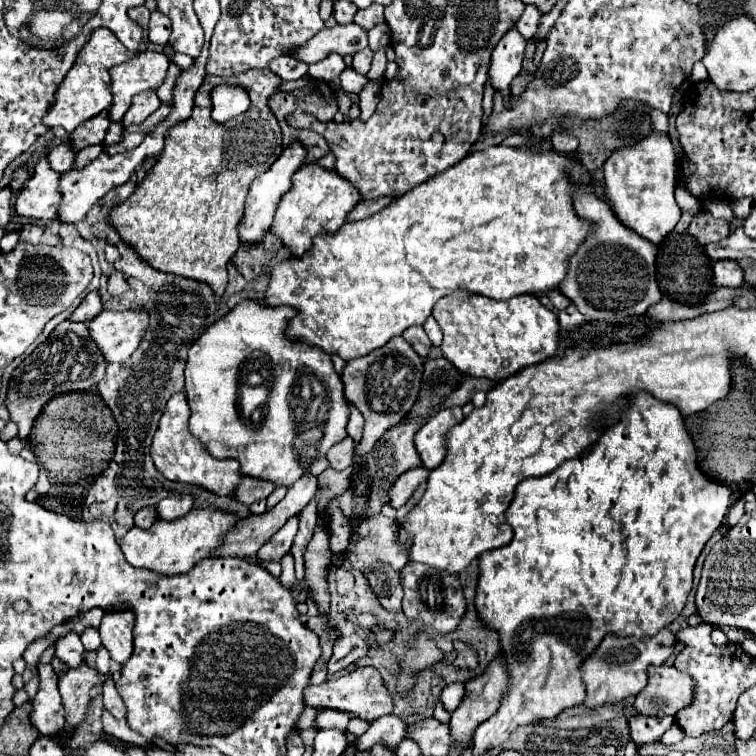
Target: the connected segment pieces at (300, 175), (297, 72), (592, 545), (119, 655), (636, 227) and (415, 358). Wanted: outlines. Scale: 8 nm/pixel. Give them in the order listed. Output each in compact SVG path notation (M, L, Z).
M318 163L302 165L292 177L290 191L280 199L276 207L270 231L282 239L282 243L290 249L292 257L300 257L304 255L304 251L308 251L316 235L326 233L328 229L330 231L340 229L340 225L346 223L348 213L354 209L358 201L360 201L358 185L348 183L334 169L324 169Z
M280 55L280 59L274 59L272 65L268 65L270 71L276 71L276 75L284 81L298 81L300 77L304 77L308 73L308 65L296 59L288 59L284 55Z
M636 393L628 401L628 407L624 409L620 421L608 427L592 447L582 451L578 457L564 461L552 473L542 477L532 477L520 483L520 487L516 489L514 501L506 511L506 521L514 531L514 539L506 547L486 551L484 555L478 557L478 587L476 587L476 599L474 599L476 613L484 627L498 633L500 653L504 657L504 663L508 665L510 679L508 679L508 691L500 701L500 709L476 729L472 749L470 749L472 755L482 755L488 749L506 743L512 729L520 725L538 723L542 719L556 719L564 709L582 705L586 699L586 689L584 689L584 681L580 679L580 665L594 653L594 649L600 645L600 641L606 635L618 635L618 637L628 635L628 637L642 639L642 637L656 635L660 629L668 627L674 619L678 619L678 615L686 605L688 593L692 589L694 563L700 551L704 549L706 541L720 527L724 515L728 513L730 495L732 495L730 487L720 487L720 483L712 483L712 479L704 479L704 475L696 471L696 453L692 451L692 441L688 439L688 431L684 431L684 419L680 411L674 405L662 403L644 393Z
M132 611L106 613L98 629L102 645L110 651L110 657L120 665L124 665L132 655L132 629L134 629Z
M652 133L636 147L622 147L604 163L604 197L620 223L650 243L660 243L678 223L680 207L674 199L676 157L670 137Z
M402 337L392 339L388 345L372 351L370 355L364 355L360 359L352 359L346 363L346 367L340 375L340 379L344 383L344 397L366 419L364 437L356 445L356 455L354 455L356 465L366 467L366 455L374 449L376 441L390 427L398 425L400 419L404 419L404 415L410 413L412 405L418 399L422 371L424 371L424 359Z

